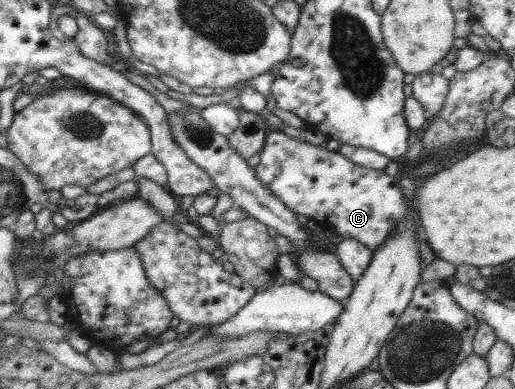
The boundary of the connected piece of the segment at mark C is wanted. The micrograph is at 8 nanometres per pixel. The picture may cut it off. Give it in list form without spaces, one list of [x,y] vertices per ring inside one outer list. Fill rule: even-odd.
[[[270,131],[259,155],[258,180],[292,212],[338,232],[343,240],[359,241],[376,252],[404,218],[406,194],[400,177],[357,165],[340,153],[290,137],[286,131]]]

